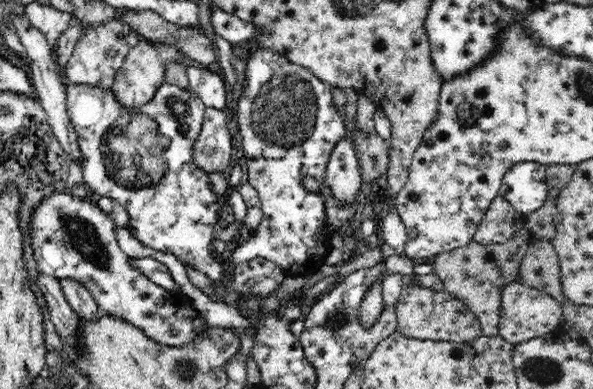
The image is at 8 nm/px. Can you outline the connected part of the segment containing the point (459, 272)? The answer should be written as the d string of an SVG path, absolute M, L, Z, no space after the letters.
M570 165L547 166L547 199L540 208L519 218L520 222L515 224L512 238L491 245L472 240L466 246L438 253L429 261L433 266L433 273L442 280L444 290L461 300L479 320L482 335L498 335L498 324L501 323L501 294L506 286L519 278L519 264L526 251L536 240L551 241L554 238L556 223L559 221L555 200L558 193L570 182L574 172L573 166Z

